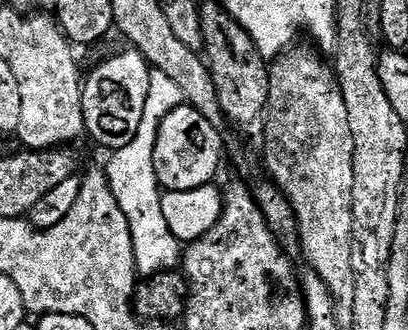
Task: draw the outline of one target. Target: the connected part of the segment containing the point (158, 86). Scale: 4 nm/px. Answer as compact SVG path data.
M152 72L149 99L145 99L145 115L141 115L141 127L137 127L137 135L133 135L133 143L114 150L112 159L105 165L105 172L113 195L125 211L125 219L129 221L129 231L133 237L135 252L135 268L144 278L152 277L154 273L166 273L174 270L181 261L181 243L169 231L162 215L161 186L155 170L155 148L157 135L165 115L178 105L184 104L179 88L168 81L164 73Z

